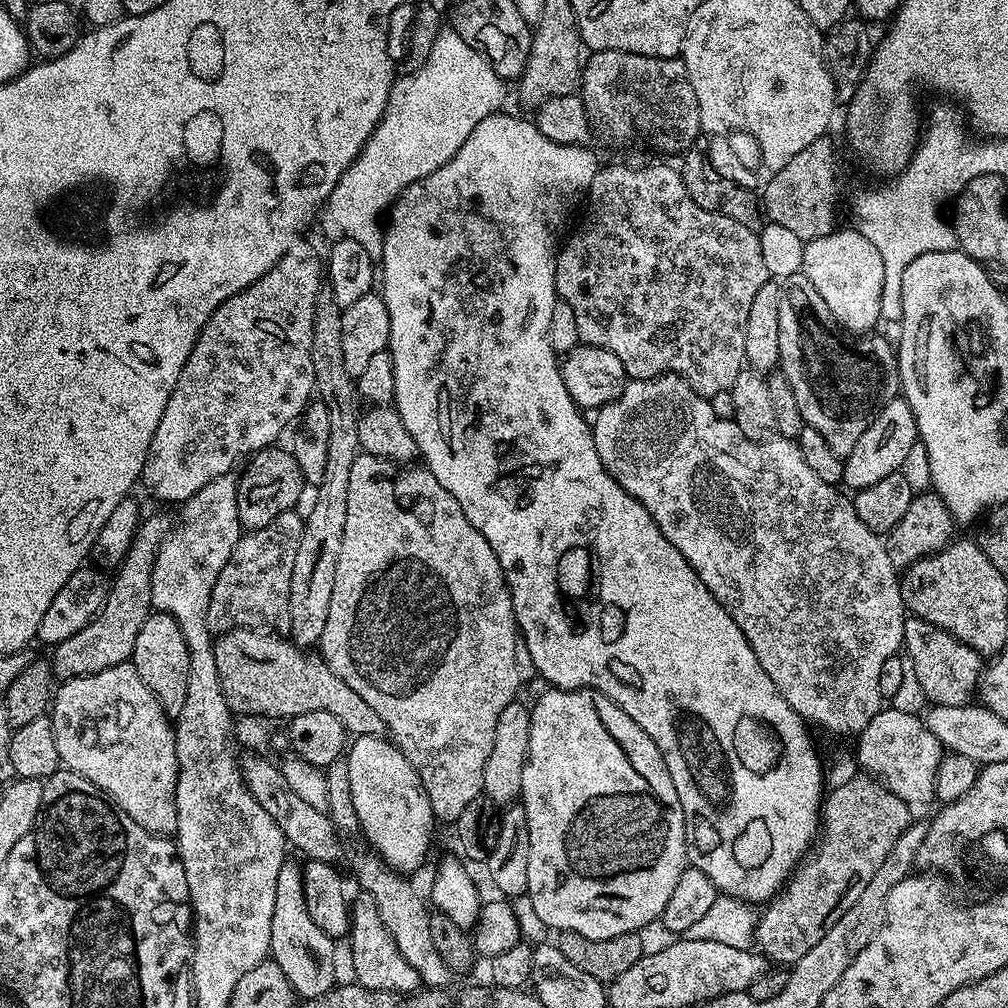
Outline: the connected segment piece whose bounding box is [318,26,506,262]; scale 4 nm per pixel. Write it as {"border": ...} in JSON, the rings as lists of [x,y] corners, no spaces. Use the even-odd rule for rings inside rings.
{"border":[[[451,26],[441,27],[430,47],[429,57],[420,68],[412,68],[409,73],[401,80],[400,77],[393,79],[384,116],[358,158],[336,184],[318,217],[318,228],[320,224],[320,232],[328,242],[358,242],[358,246],[370,254],[373,262],[383,261],[384,258],[385,229],[382,220],[380,224],[380,215],[383,212],[385,215],[411,184],[446,166],[446,162],[450,162],[450,158],[462,150],[462,142],[474,134],[474,128],[488,116],[497,115],[504,104],[505,80],[494,74],[494,66],[490,66],[488,59],[474,50],[474,46],[469,46]]]}

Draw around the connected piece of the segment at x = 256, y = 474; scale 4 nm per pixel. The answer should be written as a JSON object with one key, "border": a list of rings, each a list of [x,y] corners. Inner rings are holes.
{"border":[[[273,446],[264,448],[261,452],[252,453],[247,463],[243,465],[244,473],[239,473],[236,493],[238,494],[238,518],[241,529],[261,528],[274,522],[278,514],[286,514],[295,509],[306,481],[302,470],[298,470],[298,462],[291,451],[287,447],[280,447]]]}

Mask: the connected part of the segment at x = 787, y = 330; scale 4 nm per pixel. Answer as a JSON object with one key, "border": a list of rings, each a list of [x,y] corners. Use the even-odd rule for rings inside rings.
{"border":[[[802,274],[787,277],[778,306],[778,368],[794,389],[794,398],[798,401],[798,410],[802,410],[805,425],[818,430],[822,438],[826,438],[830,450],[834,450],[834,454],[842,458],[848,456],[850,450],[854,450],[858,438],[866,434],[866,426],[870,426],[870,422],[874,422],[880,411],[902,392],[897,349],[893,341],[891,344],[886,337],[876,335],[845,332],[834,314],[830,314],[830,306],[826,306],[822,294],[814,290],[814,282],[810,282]]]}

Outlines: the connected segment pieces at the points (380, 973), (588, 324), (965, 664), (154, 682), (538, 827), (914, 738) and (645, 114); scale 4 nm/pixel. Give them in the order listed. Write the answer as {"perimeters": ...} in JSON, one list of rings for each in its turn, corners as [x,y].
{"perimeters":[[[[367,894],[353,899],[350,904],[352,926],[350,941],[352,940],[352,968],[356,971],[355,983],[361,984],[370,990],[395,992],[397,994],[412,994],[421,987],[420,975],[414,966],[406,960],[398,950],[390,930],[382,922],[376,909],[376,903]]],[[[608,164],[594,174],[590,190],[586,197],[588,213],[580,224],[580,229],[572,237],[563,241],[556,253],[556,294],[565,300],[574,310],[574,319],[578,322],[578,334],[581,345],[592,344],[596,348],[605,348],[620,359],[625,377],[634,380],[649,380],[655,376],[681,376],[699,396],[711,397],[719,392],[730,392],[734,378],[746,367],[746,317],[750,306],[758,295],[758,290],[769,283],[766,262],[762,262],[762,246],[757,232],[710,210],[702,210],[690,193],[686,191],[686,182],[682,182],[679,171],[668,164],[648,164],[645,168],[627,168],[624,164]]],[[[912,616],[904,621],[902,648],[906,653],[911,675],[912,672],[916,675],[916,680],[920,683],[920,688],[924,691],[929,705],[962,706],[977,695],[982,673],[986,667],[985,657],[970,646],[966,646],[966,642],[954,638],[954,634],[922,618]]],[[[153,611],[151,616],[142,622],[142,630],[138,630],[138,638],[134,642],[132,659],[134,670],[138,670],[138,678],[146,682],[158,698],[158,702],[169,717],[182,714],[182,706],[186,703],[186,682],[190,679],[190,660],[186,650],[186,640],[182,638],[182,630],[178,630],[178,622],[165,612]]],[[[549,687],[548,692],[544,692],[536,700],[536,705],[531,705],[532,725],[530,726],[530,746],[528,747],[528,761],[522,770],[522,790],[520,791],[519,803],[524,805],[526,810],[526,826],[530,826],[530,867],[528,891],[526,900],[532,903],[532,912],[548,928],[556,928],[560,932],[577,931],[578,934],[585,935],[592,939],[613,939],[615,935],[626,934],[627,932],[640,932],[653,920],[659,921],[660,915],[664,913],[666,901],[670,898],[670,893],[674,891],[674,885],[682,875],[682,870],[688,864],[688,847],[686,846],[686,834],[684,833],[684,815],[682,814],[682,802],[678,802],[678,790],[674,790],[674,782],[670,770],[666,766],[663,754],[658,750],[655,742],[636,725],[613,700],[606,698],[601,692],[594,688],[553,688]]],[[[887,708],[876,712],[858,734],[858,746],[854,751],[859,767],[880,780],[910,806],[932,802],[936,794],[938,766],[944,757],[943,744],[919,715],[917,717],[900,708]]],[[[618,50],[592,52],[582,64],[582,99],[587,115],[604,131],[608,140],[616,144],[645,144],[656,152],[672,156],[683,154],[697,143],[702,125],[698,94],[690,86],[683,59],[654,58],[642,54],[630,54]]]]}

